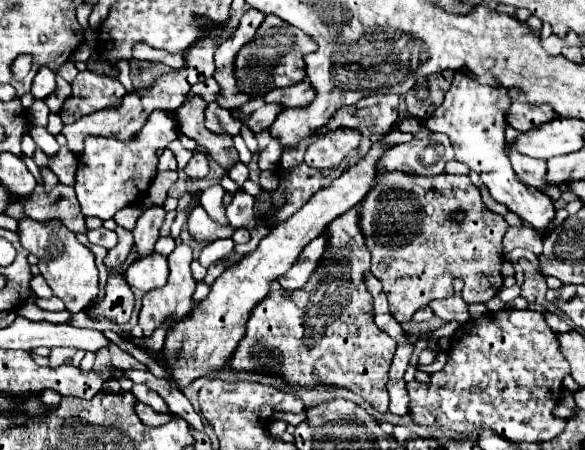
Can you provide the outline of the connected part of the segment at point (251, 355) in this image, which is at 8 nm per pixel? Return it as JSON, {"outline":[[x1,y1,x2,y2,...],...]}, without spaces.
{"outline":[[356,208,336,218,326,234,330,238,330,250,326,250,324,262,334,264,322,262,322,276,308,280,300,292,270,292,252,310,246,336,238,344,230,364,238,370,270,370,302,386,320,382,344,386,358,392,376,410,386,412,390,404,386,384,396,342,374,324,372,296,364,284,340,284,340,270,370,270,370,252,358,228]]}

